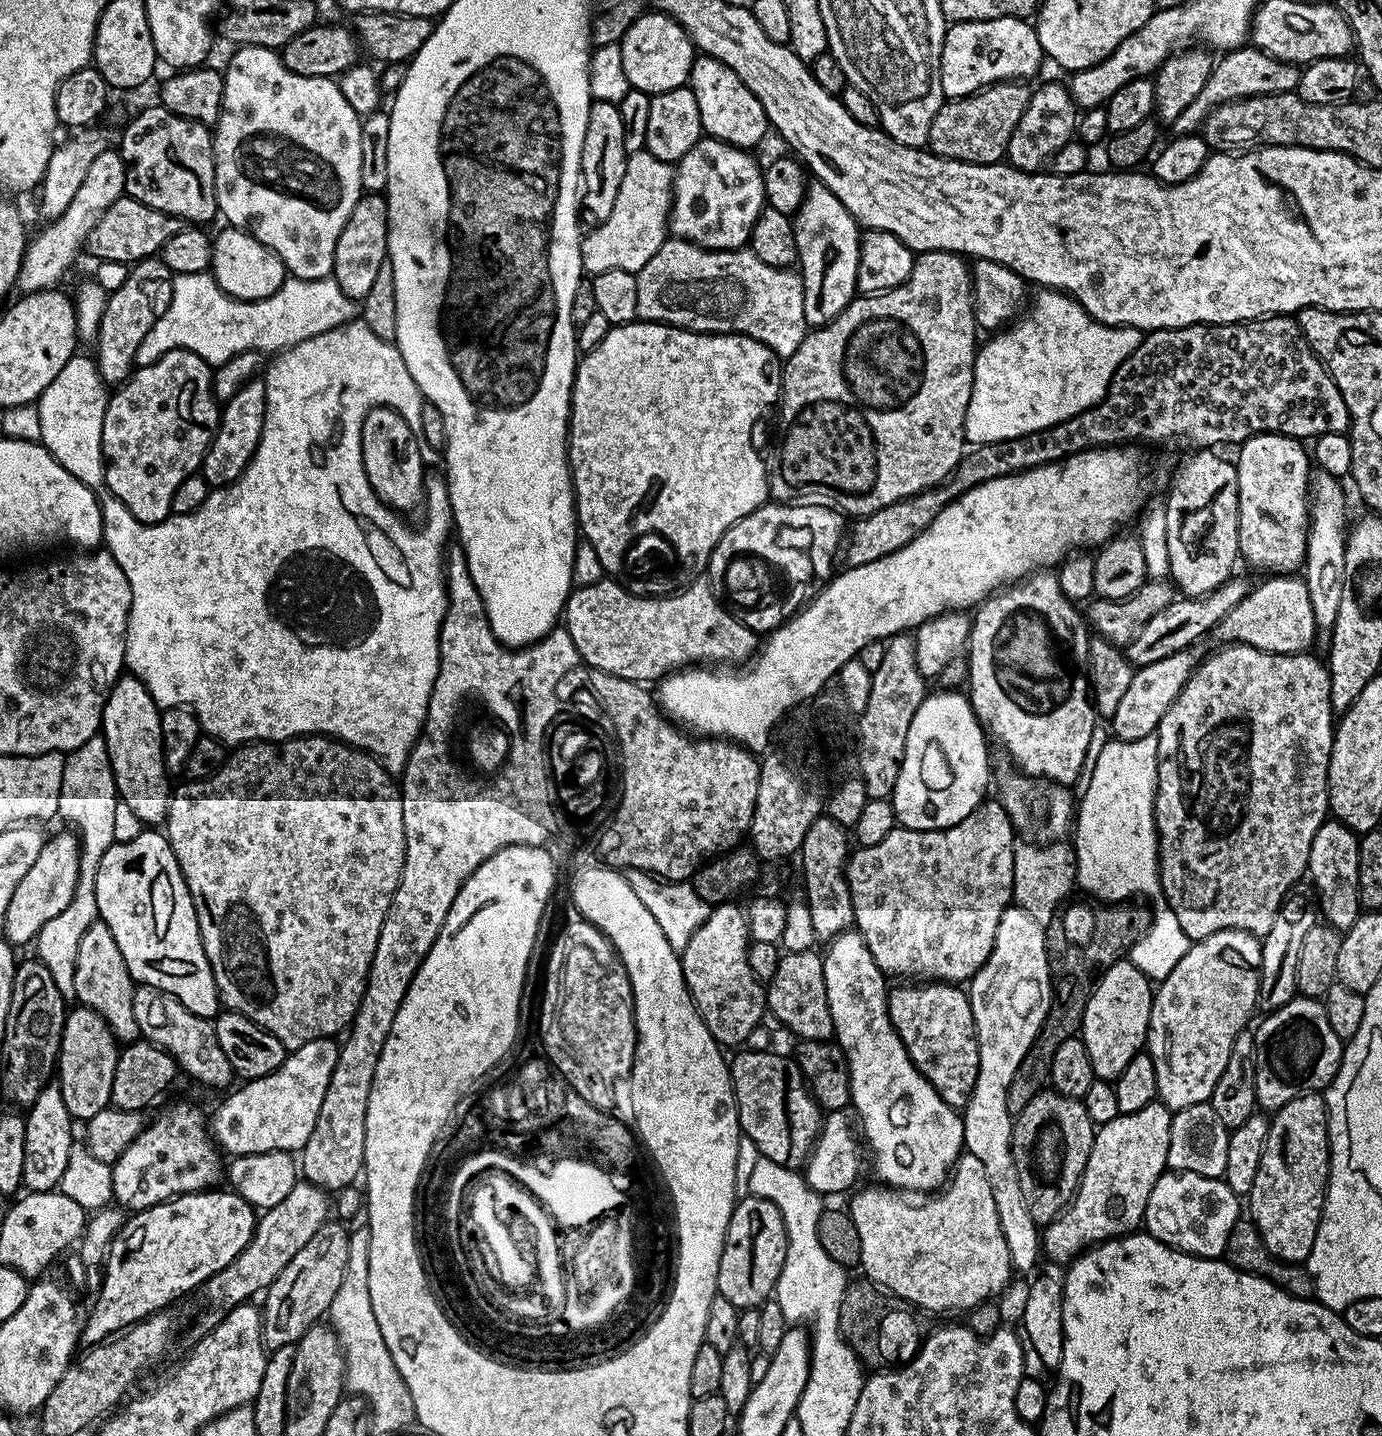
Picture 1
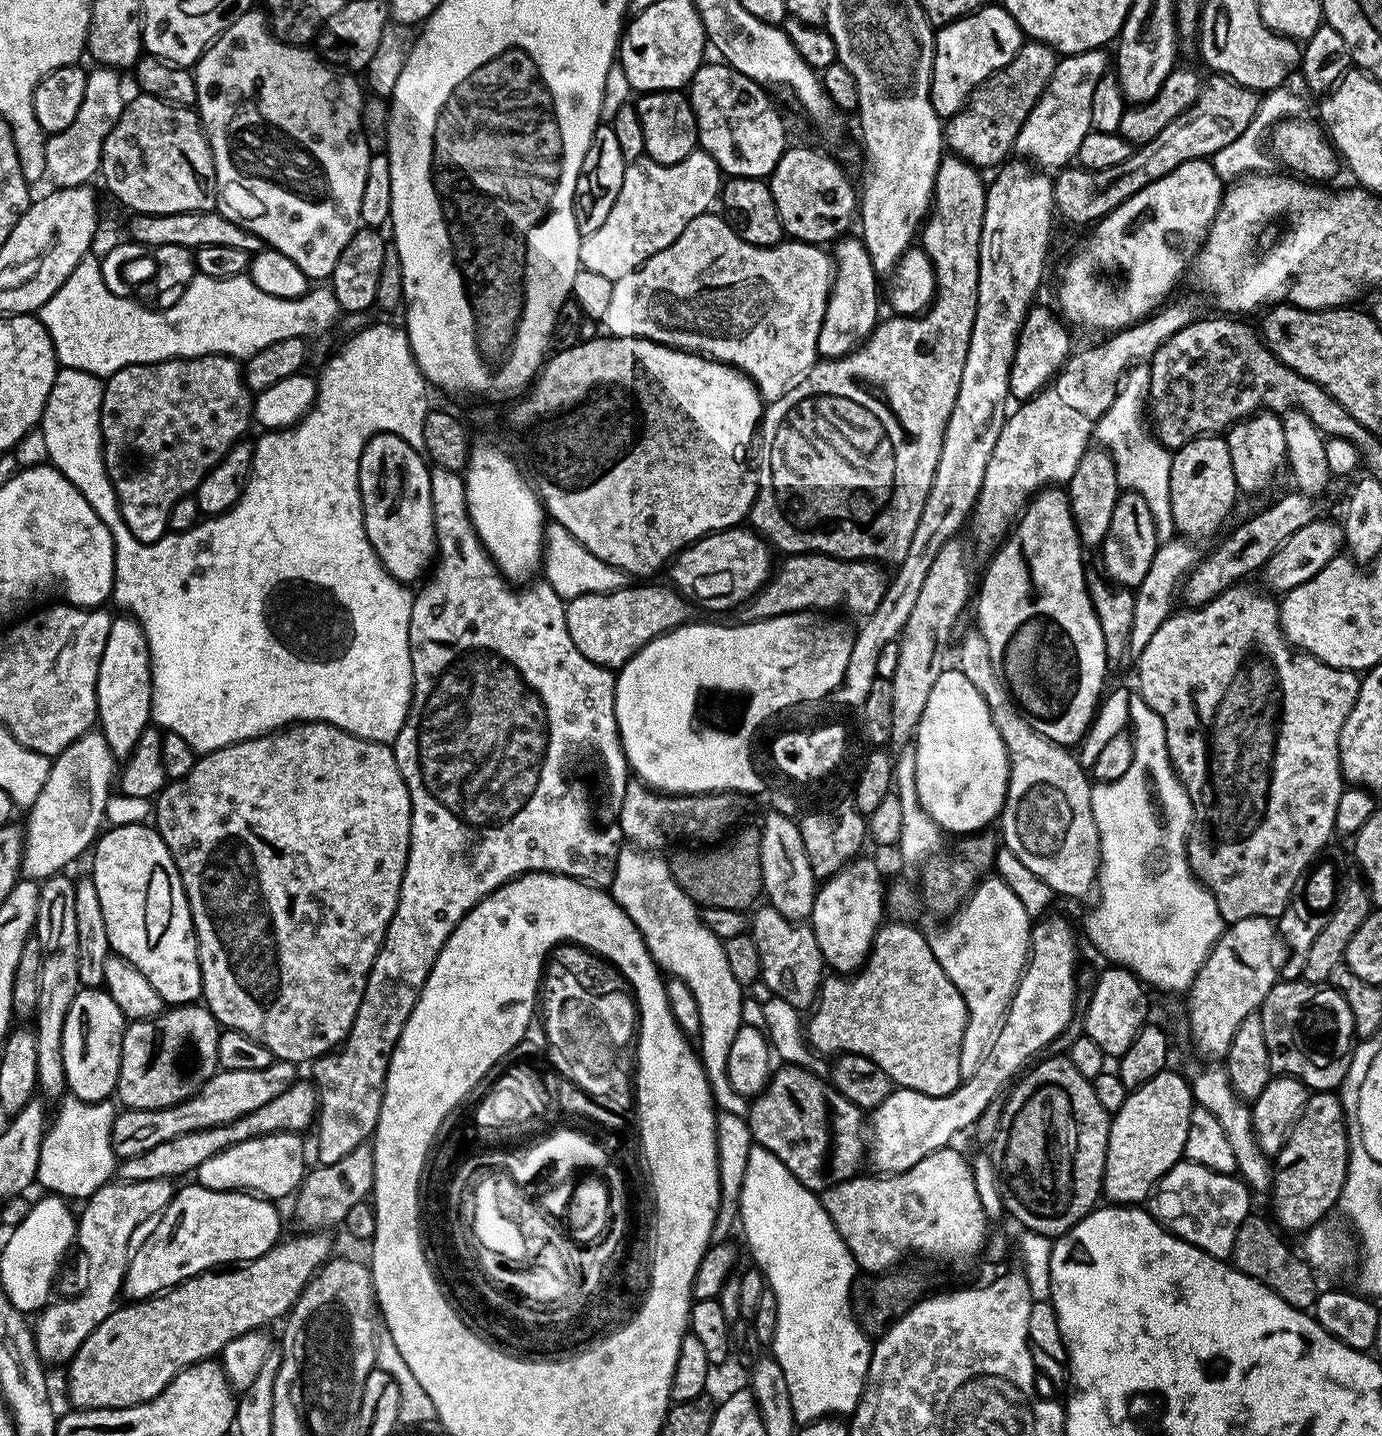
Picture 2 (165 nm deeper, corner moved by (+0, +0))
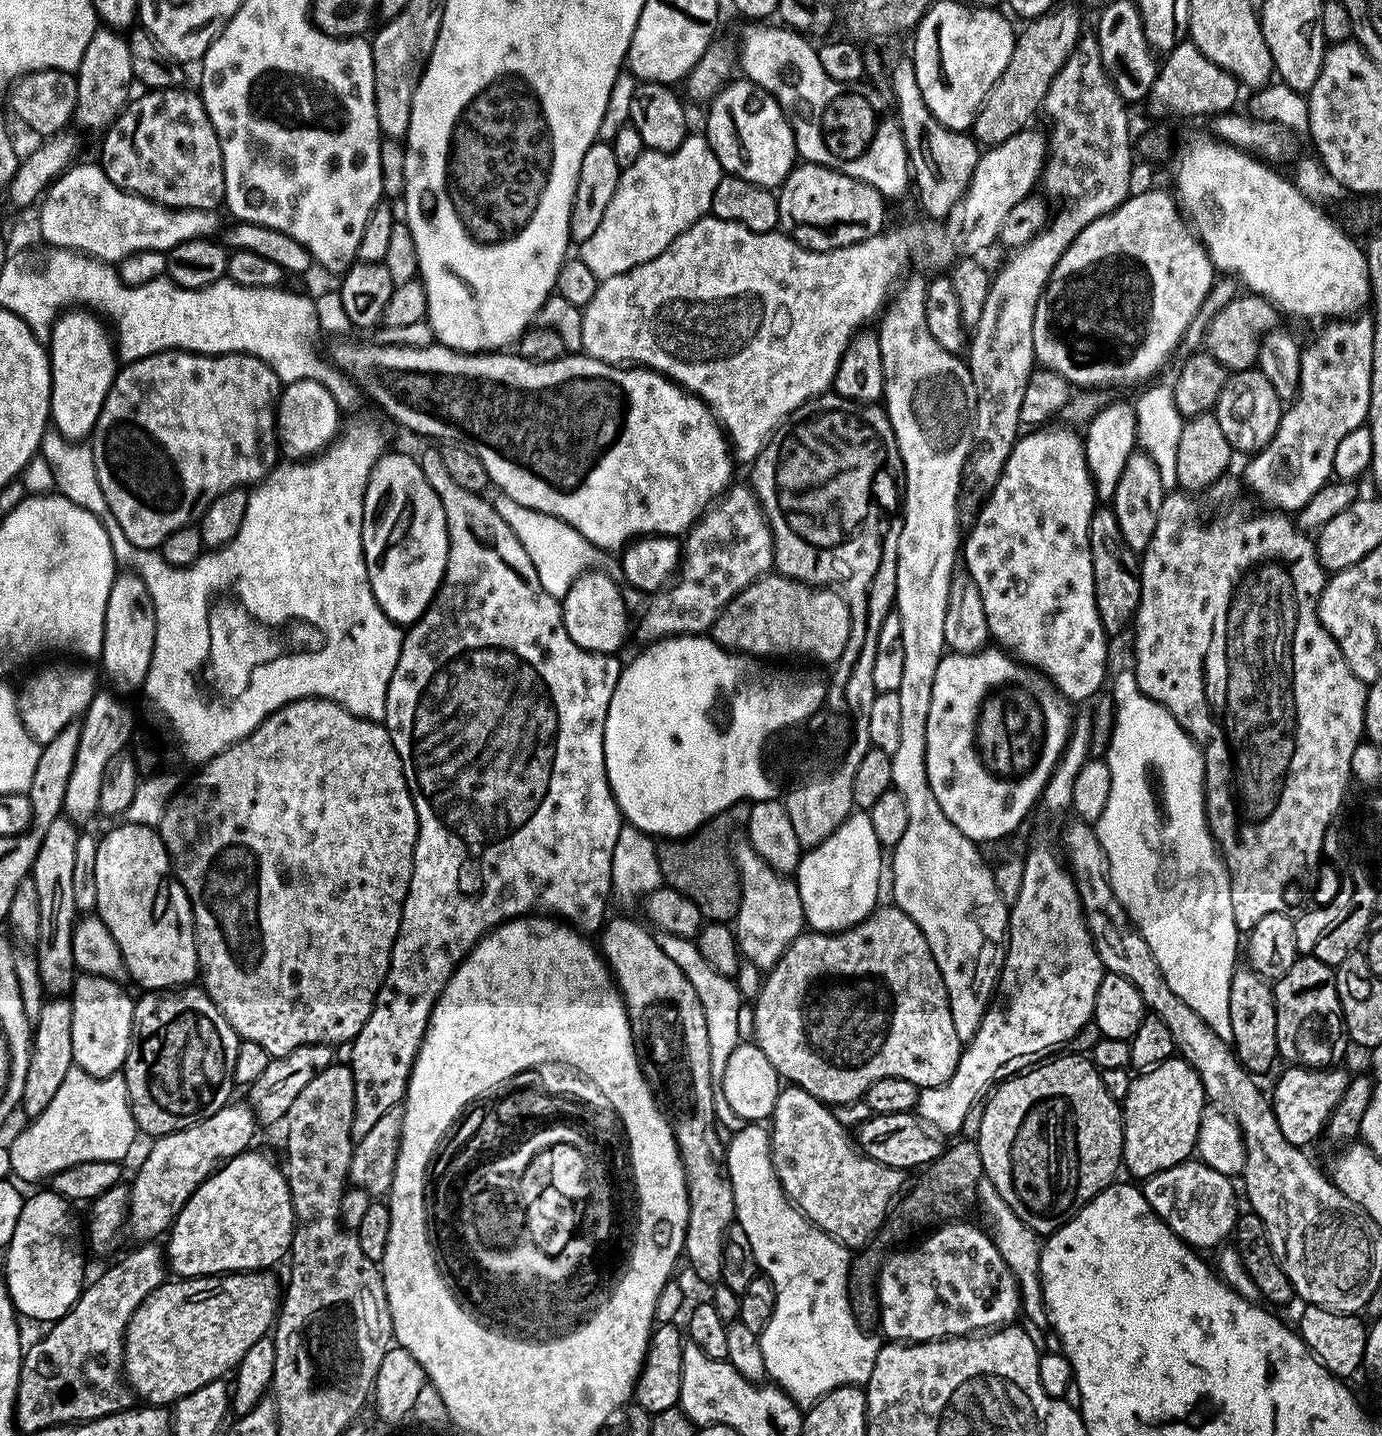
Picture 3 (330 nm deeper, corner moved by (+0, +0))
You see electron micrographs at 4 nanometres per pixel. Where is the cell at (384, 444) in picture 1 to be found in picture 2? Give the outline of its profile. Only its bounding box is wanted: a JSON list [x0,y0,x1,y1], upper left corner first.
[360,432,436,581]

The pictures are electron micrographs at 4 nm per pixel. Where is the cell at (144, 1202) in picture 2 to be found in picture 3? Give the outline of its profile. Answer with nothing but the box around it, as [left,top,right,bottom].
[126,1102,258,1242]

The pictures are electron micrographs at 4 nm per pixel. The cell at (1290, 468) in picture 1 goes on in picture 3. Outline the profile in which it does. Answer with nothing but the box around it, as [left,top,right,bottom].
[1214,366,1282,454]

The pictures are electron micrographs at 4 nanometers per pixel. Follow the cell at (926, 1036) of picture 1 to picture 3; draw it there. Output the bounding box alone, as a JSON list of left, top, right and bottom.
[752,906,962,1104]

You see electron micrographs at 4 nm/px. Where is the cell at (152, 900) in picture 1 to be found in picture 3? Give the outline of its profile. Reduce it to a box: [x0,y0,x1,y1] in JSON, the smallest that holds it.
[94,822,198,990]

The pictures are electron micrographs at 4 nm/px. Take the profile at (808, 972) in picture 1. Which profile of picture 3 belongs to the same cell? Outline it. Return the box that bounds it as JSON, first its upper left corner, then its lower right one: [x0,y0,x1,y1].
[734,843,805,970]

